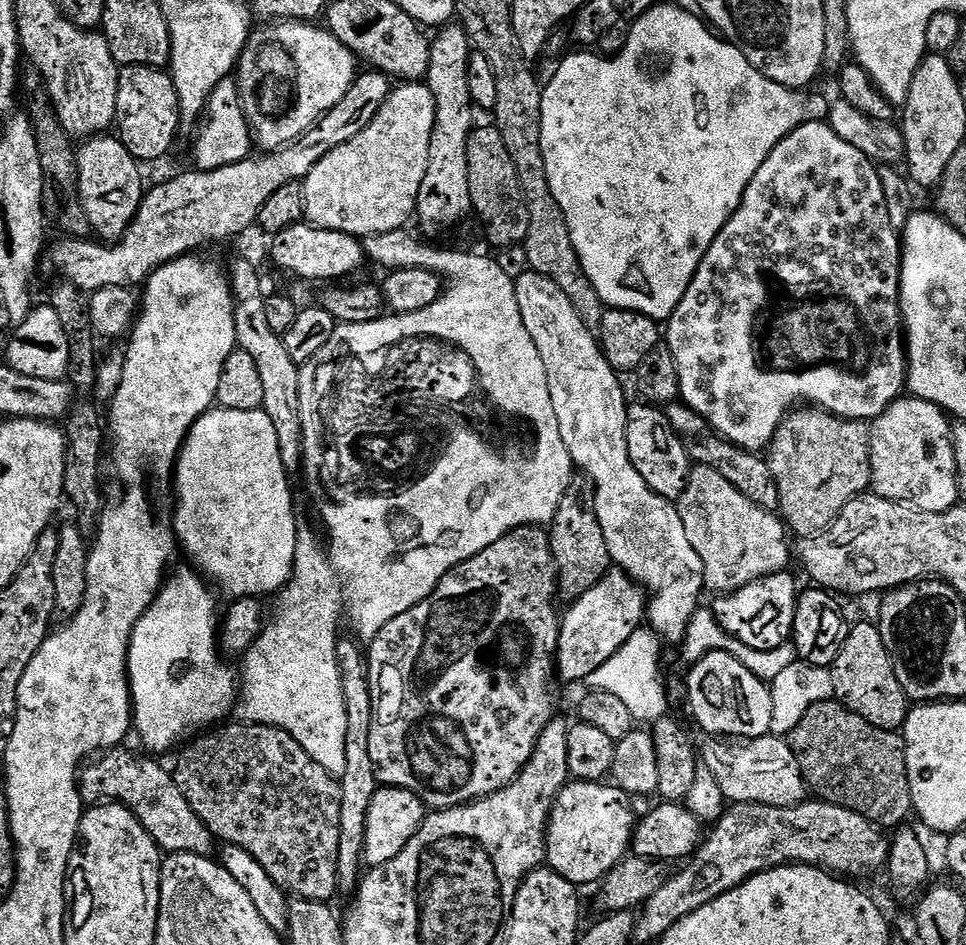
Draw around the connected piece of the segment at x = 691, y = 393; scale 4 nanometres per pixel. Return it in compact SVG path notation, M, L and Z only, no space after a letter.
M810 119L807 124L798 126L769 154L766 162L762 162L758 174L754 174L750 186L746 186L746 194L738 210L728 219L718 238L714 238L706 258L702 258L682 302L678 302L678 310L674 310L672 317L666 321L666 347L674 354L674 362L678 362L680 400L687 408L697 412L718 435L725 436L729 442L747 452L763 453L784 417L801 402L833 412L844 420L871 422L895 400L901 399L905 391L908 357L902 339L900 314L902 236L890 226L877 169L877 165L866 158L862 150L854 150L850 142L842 142L828 123Z

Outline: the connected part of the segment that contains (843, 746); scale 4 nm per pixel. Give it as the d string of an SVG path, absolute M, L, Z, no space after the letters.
M833 698L818 702L806 710L806 715L786 738L794 758L798 758L800 773L807 791L815 799L846 810L862 814L870 823L884 830L895 830L905 823L907 816L913 815L910 798L910 782L906 770L904 738L899 731L887 732L854 714L845 704Z

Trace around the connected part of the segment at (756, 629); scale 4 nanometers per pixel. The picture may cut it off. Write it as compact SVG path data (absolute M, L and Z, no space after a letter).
M788 570L775 572L742 586L736 592L721 595L714 611L722 630L738 638L738 642L754 646L754 650L774 650L789 643L798 599L796 580L790 573Z

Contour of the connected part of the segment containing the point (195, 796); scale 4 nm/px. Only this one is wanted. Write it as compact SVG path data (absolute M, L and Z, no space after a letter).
M225 723L209 731L212 732L209 736L197 735L183 749L185 752L181 754L176 768L174 767L174 775L178 782L178 790L182 790L182 798L190 802L194 814L198 814L202 822L206 822L206 826L217 841L225 840L223 842L225 845L246 850L246 854L254 854L254 858L258 858L258 862L266 869L266 874L270 874L270 878L274 878L274 882L278 882L280 889L287 892L289 897L321 902L331 901L331 896L337 895L338 892L338 834L342 822L342 794L339 779L330 775L326 770L322 770L322 766L318 766L318 762L314 762L314 758L310 758L310 754L306 754L306 750L302 750L302 746L298 746L298 742L290 738L290 734L286 734L286 730L265 724L232 723Z

